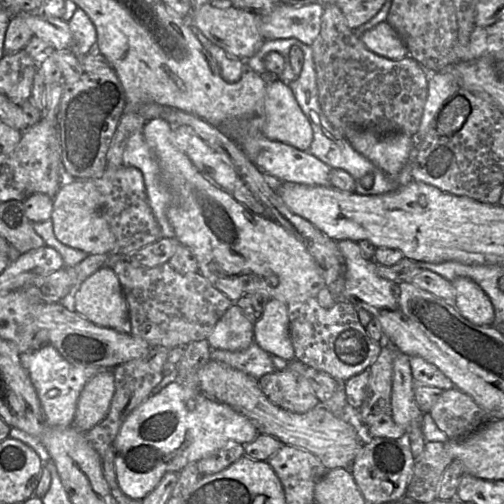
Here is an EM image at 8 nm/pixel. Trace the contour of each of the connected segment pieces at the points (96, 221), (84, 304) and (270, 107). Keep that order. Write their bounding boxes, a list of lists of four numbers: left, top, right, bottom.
[[51,180,117,255],[73,267,131,334],[262,79,313,150]]

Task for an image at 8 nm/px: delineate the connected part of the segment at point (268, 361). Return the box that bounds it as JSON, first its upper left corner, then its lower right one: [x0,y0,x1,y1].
[210,342,289,380]

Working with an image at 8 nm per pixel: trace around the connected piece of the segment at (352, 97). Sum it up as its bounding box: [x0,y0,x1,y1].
[311,3,428,136]

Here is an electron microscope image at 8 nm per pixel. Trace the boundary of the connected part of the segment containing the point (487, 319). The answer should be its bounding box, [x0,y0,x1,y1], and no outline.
[452,277,494,325]

